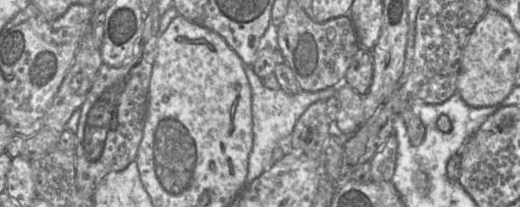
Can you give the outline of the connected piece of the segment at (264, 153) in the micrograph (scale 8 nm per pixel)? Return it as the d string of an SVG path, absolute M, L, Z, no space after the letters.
M245 65L245 71L251 87L253 146L249 154L248 173L244 188L273 165L273 151L278 141L292 134L297 120L307 108L317 101L327 101L330 97L335 96L337 92L337 87L331 86L315 92L301 90L296 94L288 94L281 88L277 90L267 88L263 84L263 79L254 72L252 65Z

